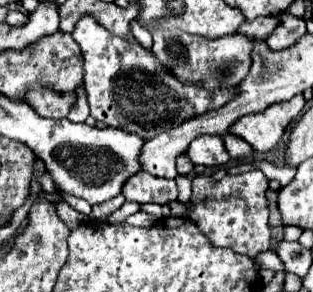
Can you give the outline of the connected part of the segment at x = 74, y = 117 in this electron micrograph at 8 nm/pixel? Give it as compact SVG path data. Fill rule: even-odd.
M77 91L77 101L75 101L75 107L71 107L71 111L67 118L73 123L85 122L85 119L89 117L89 105L87 105L87 97L83 91Z

